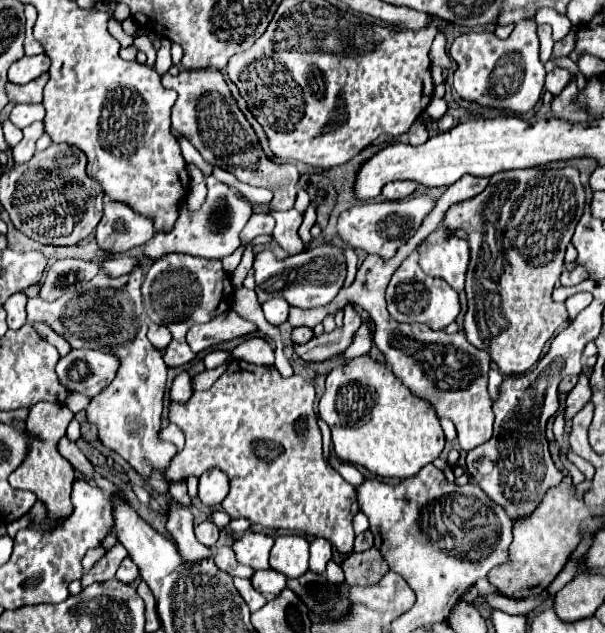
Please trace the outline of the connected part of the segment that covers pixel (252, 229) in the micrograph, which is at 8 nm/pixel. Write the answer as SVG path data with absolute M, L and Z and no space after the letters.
M268 213L252 215L250 221L246 223L246 227L240 233L240 239L242 239L244 249L246 249L246 243L252 247L252 239L256 235L264 235L264 233L272 233L272 231L274 231L274 217L272 215L268 215Z

